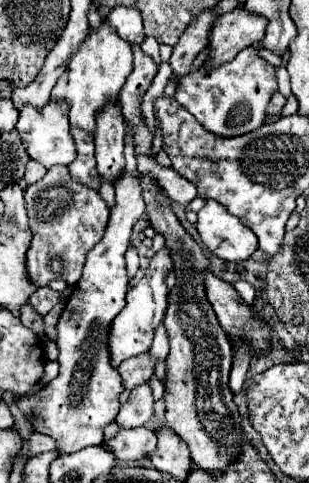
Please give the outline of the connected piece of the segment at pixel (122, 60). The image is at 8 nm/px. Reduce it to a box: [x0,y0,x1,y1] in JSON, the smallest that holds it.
[52,24,132,136]

